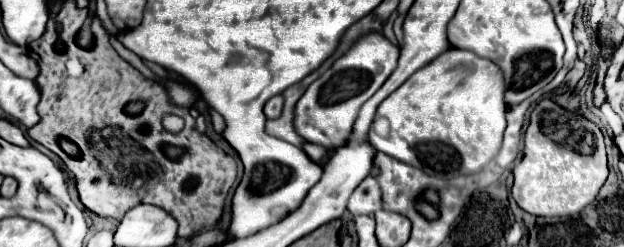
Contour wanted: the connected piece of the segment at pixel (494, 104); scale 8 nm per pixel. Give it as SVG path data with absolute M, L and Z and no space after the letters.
M450 48L430 64L420 68L416 74L408 78L396 92L392 92L376 112L376 122L386 120L386 132L378 132L374 126L370 128L368 140L374 144L378 152L384 152L400 162L408 162L424 172L434 174L434 170L448 174L474 174L482 170L502 146L502 134L506 128L506 104L504 104L504 78L502 70L468 50Z

